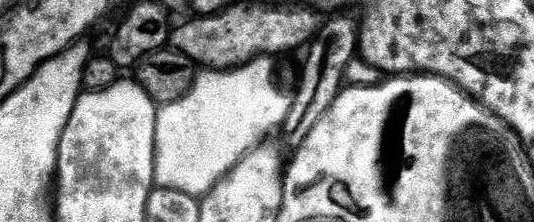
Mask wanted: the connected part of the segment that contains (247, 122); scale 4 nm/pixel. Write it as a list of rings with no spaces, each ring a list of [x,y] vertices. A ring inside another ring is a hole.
[[[257,56],[243,66],[233,70],[201,69],[193,77],[192,86],[176,102],[159,107],[156,115],[156,186],[174,188],[203,196],[209,194],[220,183],[229,170],[233,170],[244,155],[261,145],[272,133],[283,127],[290,112],[293,99],[276,79],[276,70],[272,67],[273,59]]]

